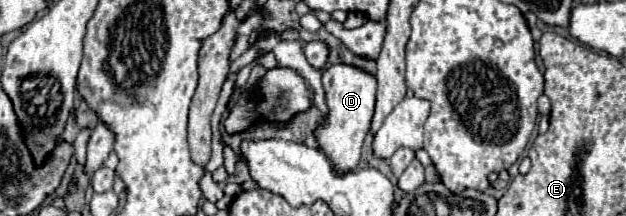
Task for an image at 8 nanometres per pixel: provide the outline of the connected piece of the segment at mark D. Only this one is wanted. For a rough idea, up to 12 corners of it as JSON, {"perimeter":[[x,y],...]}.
{"perimeter":[[335,64],[323,72],[329,112],[315,130],[343,176],[371,128],[375,76]]}

